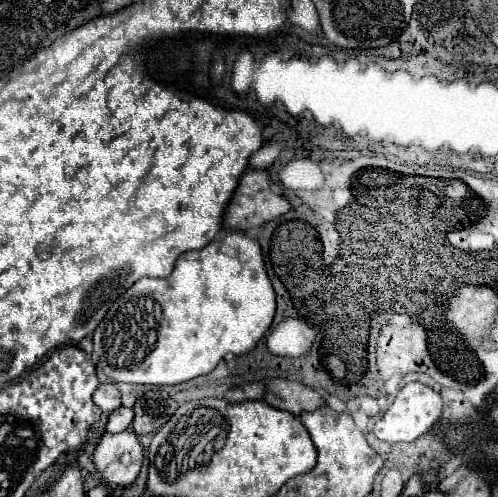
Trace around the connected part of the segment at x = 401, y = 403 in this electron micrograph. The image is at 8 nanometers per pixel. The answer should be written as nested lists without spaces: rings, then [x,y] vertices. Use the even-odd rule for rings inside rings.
[[[409,382],[399,390],[387,412],[375,422],[375,436],[385,442],[413,442],[429,430],[429,414],[441,414],[441,410],[443,400],[435,390],[421,382]]]

